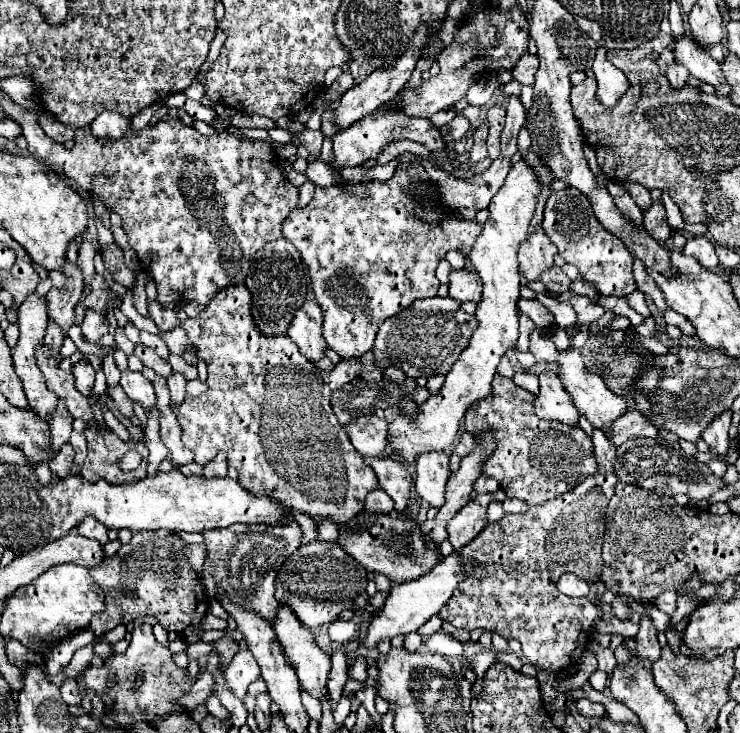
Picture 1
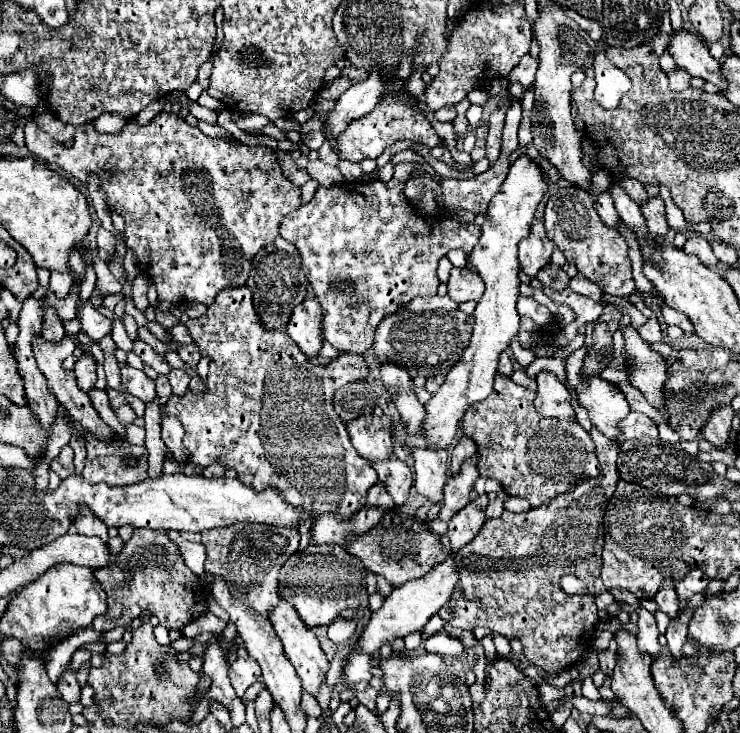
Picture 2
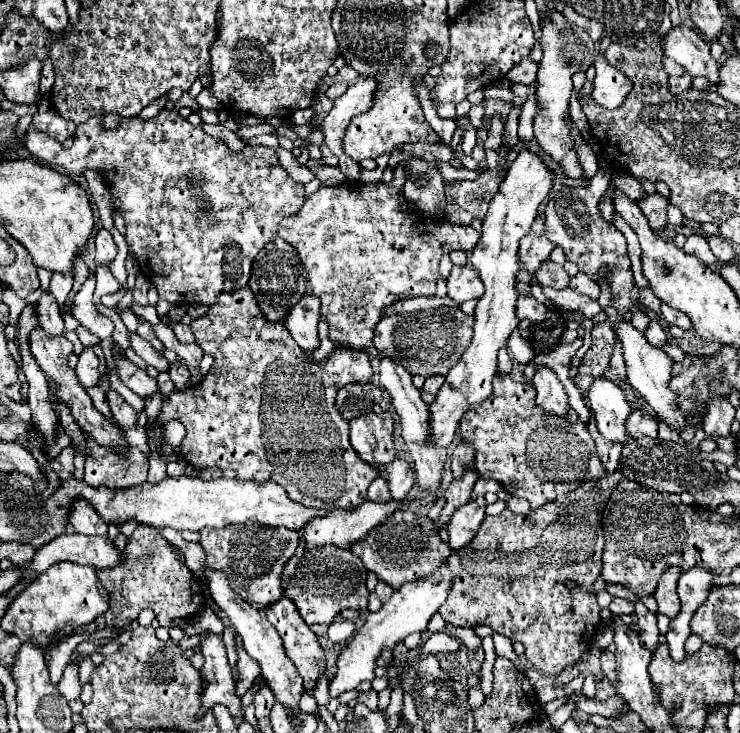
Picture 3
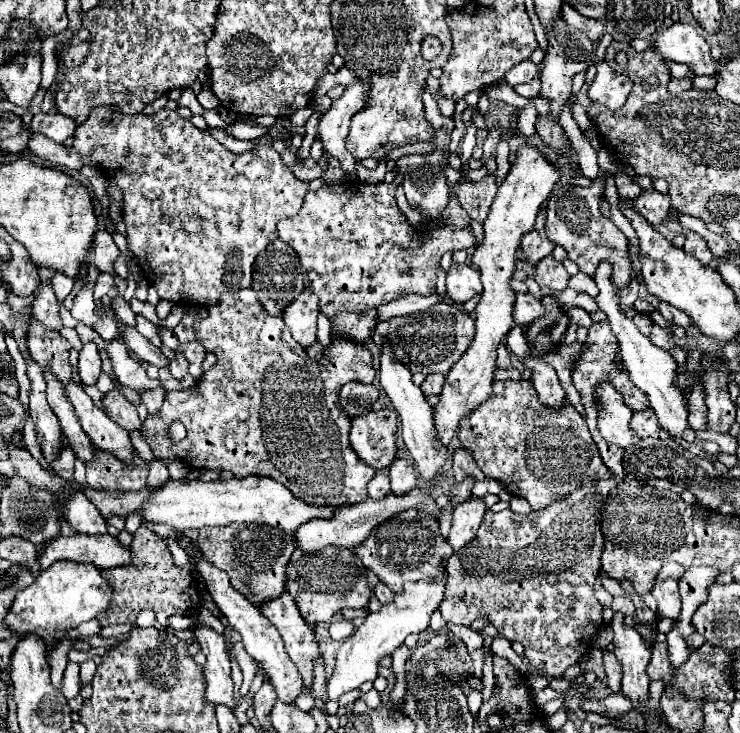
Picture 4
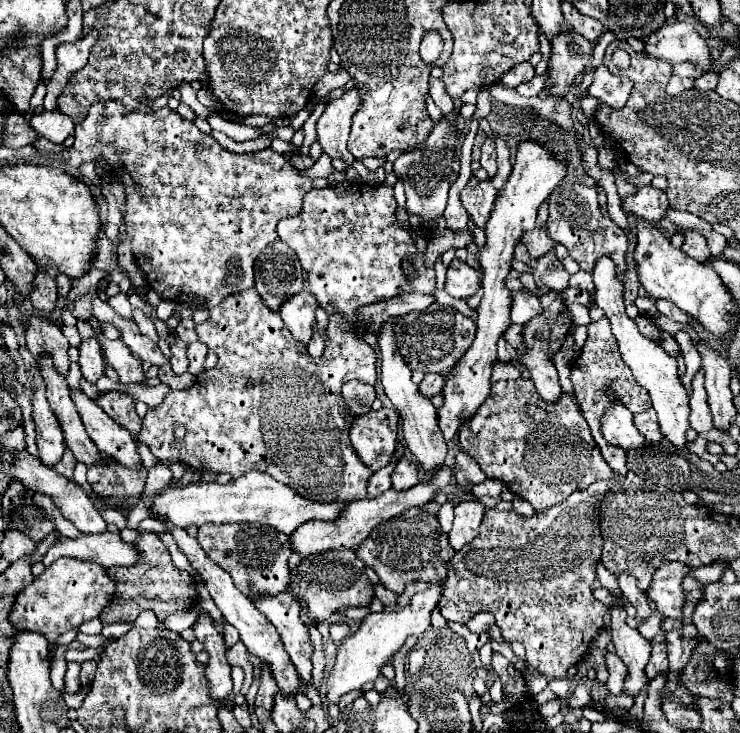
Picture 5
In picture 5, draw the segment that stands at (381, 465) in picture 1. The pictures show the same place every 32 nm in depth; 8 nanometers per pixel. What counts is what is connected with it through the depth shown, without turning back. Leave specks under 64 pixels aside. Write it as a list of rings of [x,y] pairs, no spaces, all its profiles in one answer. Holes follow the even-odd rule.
[[[402,458],[396,462],[392,472],[392,488],[394,490],[408,490],[418,484],[418,464],[414,464],[410,458]]]

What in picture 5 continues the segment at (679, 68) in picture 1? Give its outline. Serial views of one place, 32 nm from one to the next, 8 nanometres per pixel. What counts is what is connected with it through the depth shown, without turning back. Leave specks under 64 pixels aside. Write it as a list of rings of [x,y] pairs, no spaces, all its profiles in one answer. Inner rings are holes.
[[[674,76],[674,78],[668,82],[666,92],[668,92],[670,96],[674,96],[674,94],[680,94],[680,92],[684,92],[684,90],[690,90],[692,86],[694,86],[694,78],[678,78],[678,76]]]

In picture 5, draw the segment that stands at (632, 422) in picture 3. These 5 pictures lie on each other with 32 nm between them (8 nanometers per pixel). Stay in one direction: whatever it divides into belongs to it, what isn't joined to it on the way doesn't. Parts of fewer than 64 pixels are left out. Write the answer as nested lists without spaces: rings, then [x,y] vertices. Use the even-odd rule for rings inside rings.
[[[648,408],[646,412],[640,412],[640,414],[634,414],[634,424],[636,428],[642,432],[644,438],[648,440],[662,440],[660,436],[660,426],[658,426],[658,420],[656,420],[656,412],[654,408]]]

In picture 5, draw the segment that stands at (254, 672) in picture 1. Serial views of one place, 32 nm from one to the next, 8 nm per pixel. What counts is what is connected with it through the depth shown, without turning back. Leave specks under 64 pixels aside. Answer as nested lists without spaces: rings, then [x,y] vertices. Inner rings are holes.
[[[236,642],[230,650],[228,650],[228,662],[234,666],[240,666],[242,670],[244,670],[244,684],[242,684],[242,694],[246,694],[248,692],[248,688],[250,688],[250,684],[252,684],[252,678],[254,678],[254,666],[252,666],[252,662],[250,662],[250,656],[248,656],[248,652],[246,652],[246,648],[244,648],[244,644],[240,644],[240,642]]]

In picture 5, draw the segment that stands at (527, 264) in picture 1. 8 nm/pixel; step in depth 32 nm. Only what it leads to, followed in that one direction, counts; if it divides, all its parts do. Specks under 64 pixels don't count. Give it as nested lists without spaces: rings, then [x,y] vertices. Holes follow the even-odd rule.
[[[542,204],[542,208],[538,210],[536,228],[530,230],[530,232],[524,232],[524,236],[522,236],[522,242],[524,242],[526,250],[528,250],[528,254],[534,256],[534,258],[544,256],[546,252],[550,252],[556,246],[546,234],[546,228],[544,228],[546,226],[546,218],[548,218],[548,208],[546,208],[546,204]]]

